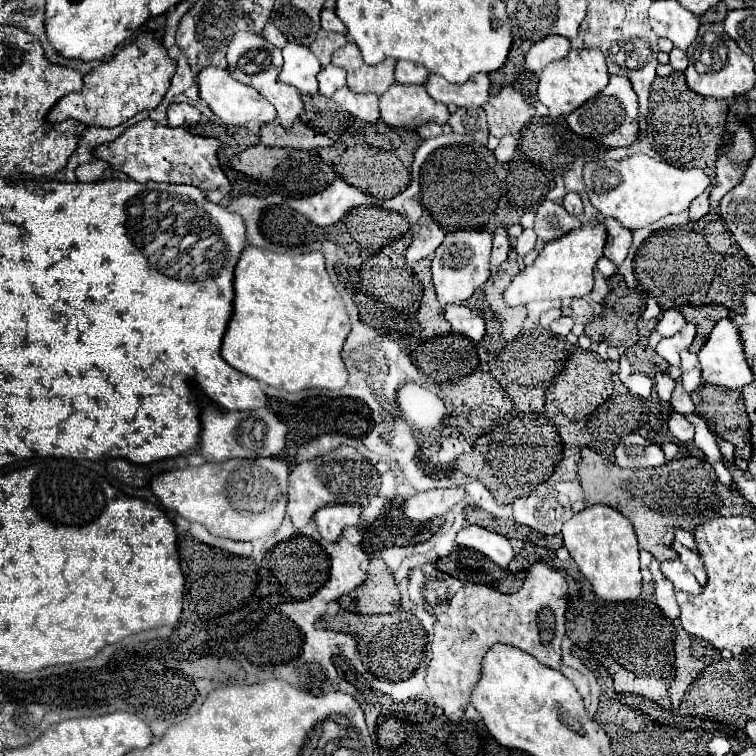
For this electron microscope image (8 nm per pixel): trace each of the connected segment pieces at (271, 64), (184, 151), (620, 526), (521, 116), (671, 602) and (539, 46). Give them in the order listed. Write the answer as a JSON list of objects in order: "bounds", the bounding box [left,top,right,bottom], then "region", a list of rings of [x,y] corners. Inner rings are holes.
[{"bounds":[228,33,304,127],"region":[[[236,33],[228,45],[228,71],[230,75],[244,83],[254,87],[258,93],[262,93],[278,111],[278,121],[282,127],[292,127],[292,123],[300,117],[300,113],[304,111],[300,93],[296,87],[288,87],[286,83],[278,81],[278,73],[282,69],[282,55],[280,49],[276,49],[272,43],[268,43],[262,35],[256,33]]]},{"bounds":[94,121,228,189],"region":[[[140,121],[134,127],[128,127],[116,141],[100,145],[94,149],[96,159],[108,161],[114,169],[124,171],[130,179],[138,183],[144,181],[162,181],[162,183],[186,183],[208,189],[220,189],[228,185],[226,175],[220,169],[216,151],[220,141],[212,137],[192,135],[186,129],[158,125],[154,121]]]},{"bounds":[562,505,642,585],"region":[[[590,505],[562,527],[564,547],[570,551],[580,573],[592,585],[642,585],[640,551],[634,525],[608,505]]]},{"bounds":[484,87,540,139],"region":[[[502,87],[496,93],[490,93],[488,103],[484,105],[484,111],[488,113],[490,134],[497,138],[502,135],[514,135],[516,139],[522,137],[522,129],[540,117],[534,107],[536,101],[536,87],[530,99],[512,87]]]},{"bounds":[650,561,680,617],"region":[[[652,561],[652,565],[650,565],[650,571],[652,571],[652,575],[654,575],[654,597],[656,597],[656,601],[658,601],[658,605],[664,605],[664,613],[668,615],[668,617],[678,617],[680,615],[680,607],[678,607],[678,603],[676,603],[676,597],[674,597],[674,587],[672,587],[672,583],[664,577],[664,573],[662,573],[662,569],[660,569],[660,563],[658,561]]]},{"bounds":[526,37,570,73],"region":[[[544,37],[534,43],[526,53],[526,69],[532,73],[540,73],[548,63],[564,59],[570,51],[570,41],[566,37]]]}]

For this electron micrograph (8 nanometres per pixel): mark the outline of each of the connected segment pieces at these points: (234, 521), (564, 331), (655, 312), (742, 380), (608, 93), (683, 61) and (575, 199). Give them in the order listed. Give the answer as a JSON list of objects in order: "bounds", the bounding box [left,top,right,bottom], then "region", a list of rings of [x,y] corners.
[{"bounds":[150,459,288,541],"region":[[[228,459],[162,473],[150,483],[160,503],[188,521],[202,523],[212,535],[234,541],[256,541],[272,535],[288,503],[288,463],[282,459]]]},{"bounds":[550,316,573,337],"region":[[[562,316],[559,319],[556,319],[552,325],[550,325],[550,331],[552,331],[552,333],[556,333],[556,335],[566,337],[566,335],[572,331],[573,325],[573,319],[570,319],[569,316]]]},{"bounds":[642,298,662,320],"region":[[[649,298],[645,310],[642,313],[642,318],[644,320],[651,320],[653,318],[659,318],[662,314],[662,310],[657,304],[654,298]]]},{"bounds":[698,317,754,389],"region":[[[728,317],[720,319],[714,325],[706,345],[698,353],[698,359],[700,359],[700,365],[702,365],[702,379],[706,383],[726,387],[726,389],[742,389],[744,385],[754,383],[752,367],[746,363],[746,357],[744,357],[744,345],[742,345],[740,331],[734,325],[734,321],[728,319]]]},{"bounds":[568,75,638,147],"region":[[[622,75],[610,77],[610,83],[598,95],[588,99],[568,117],[568,125],[574,133],[596,139],[606,147],[630,145],[638,137],[638,97],[632,89],[632,83]]]},{"bounds":[670,47,688,71],"region":[[[674,47],[670,51],[670,65],[676,69],[676,71],[684,71],[686,65],[688,65],[688,59],[686,59],[686,53],[678,47]]]},{"bounds":[564,193,582,217],"region":[[[568,193],[564,197],[564,209],[568,209],[568,213],[580,217],[582,215],[582,201],[580,201],[580,195],[578,193]]]}]

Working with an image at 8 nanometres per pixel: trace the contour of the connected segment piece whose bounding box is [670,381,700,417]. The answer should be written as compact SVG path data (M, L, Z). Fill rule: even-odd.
M676 381L676 389L674 389L674 393L672 393L670 403L672 403L672 409L674 409L676 413L680 413L680 415L698 415L698 417L700 417L700 413L696 411L690 395L684 391L684 387L680 385L680 381Z

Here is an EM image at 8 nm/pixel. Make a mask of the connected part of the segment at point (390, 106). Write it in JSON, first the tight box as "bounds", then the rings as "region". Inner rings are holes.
{"bounds":[380,83,450,129],"region":[[[394,83],[380,97],[380,113],[382,121],[390,127],[412,127],[418,129],[424,123],[440,123],[444,125],[450,117],[448,107],[444,103],[434,101],[424,85],[402,85]]]}

